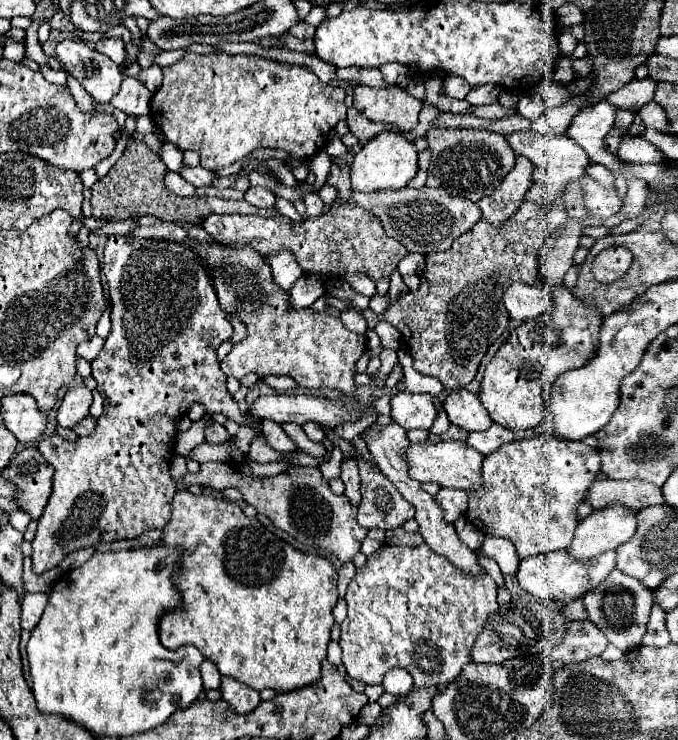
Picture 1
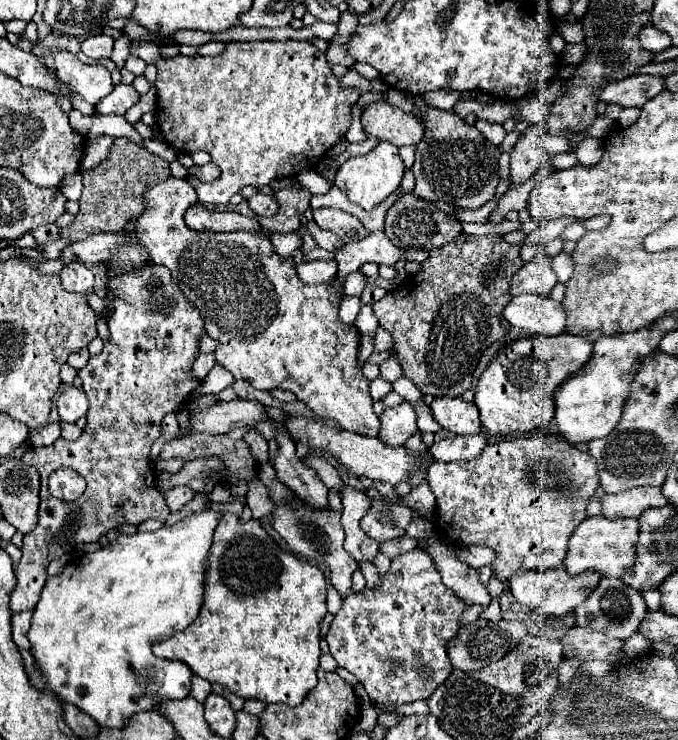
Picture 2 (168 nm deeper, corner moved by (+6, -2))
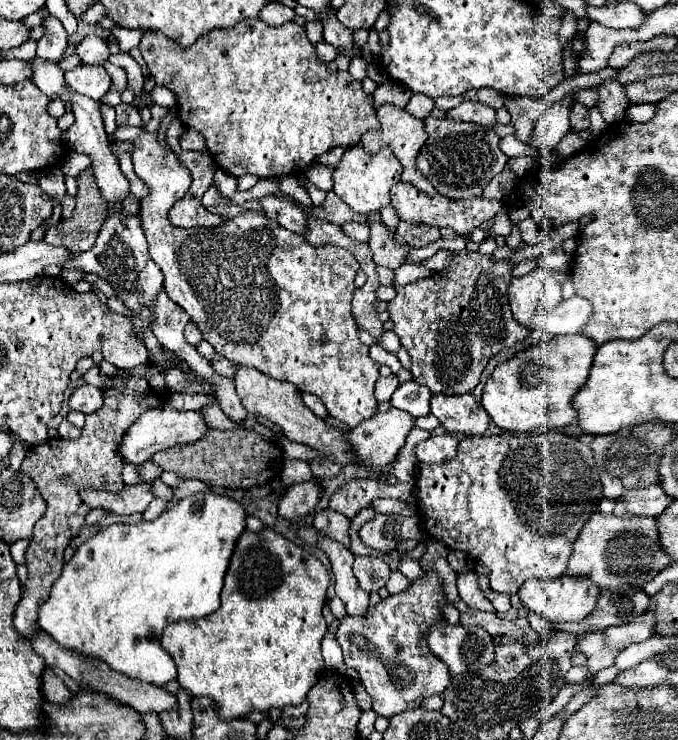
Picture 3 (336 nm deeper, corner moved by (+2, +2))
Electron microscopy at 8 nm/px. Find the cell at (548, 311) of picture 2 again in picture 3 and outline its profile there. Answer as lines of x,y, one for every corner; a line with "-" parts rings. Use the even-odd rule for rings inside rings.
573,296
571,300
563,300
559,306
555,306
555,310
549,314
533,314
533,324
537,330
545,330
551,336
579,334
591,312
593,306
589,306
587,300

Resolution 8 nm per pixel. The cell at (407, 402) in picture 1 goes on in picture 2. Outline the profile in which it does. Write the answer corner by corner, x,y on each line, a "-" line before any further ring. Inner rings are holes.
403,402
395,408
385,408
385,412
381,414
379,438
385,444
393,448
403,446
407,438
413,436
415,432
417,432
417,416
409,402

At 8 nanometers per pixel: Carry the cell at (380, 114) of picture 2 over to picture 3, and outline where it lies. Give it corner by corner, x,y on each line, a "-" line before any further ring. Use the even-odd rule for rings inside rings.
383,104
377,108
377,120
379,120
379,128
377,130
369,130
363,134
363,140
361,140
361,146
367,150
367,152
377,152
379,148
383,148
385,144
391,146
395,158
401,162
403,166
403,182
413,182
421,192
425,192
427,196
437,196
437,190
417,172
415,168
415,158
417,158
417,152
419,148
425,144
427,140
427,132
425,132
425,126
423,126
423,120
411,116
407,110
403,108
397,108
393,104

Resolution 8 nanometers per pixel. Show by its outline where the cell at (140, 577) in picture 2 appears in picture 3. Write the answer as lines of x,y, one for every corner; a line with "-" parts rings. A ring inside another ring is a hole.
199,492
191,498
183,498
153,522
143,520
137,526
113,524
99,530
99,534
85,542
71,562
63,566
63,572
53,582
47,600
39,606
37,624
63,648
101,660
111,670
129,678
163,688
167,682
177,678
177,668
159,642
165,626
177,620
203,618
219,608
219,592
223,588
229,556
235,538
243,530
243,506
213,492

